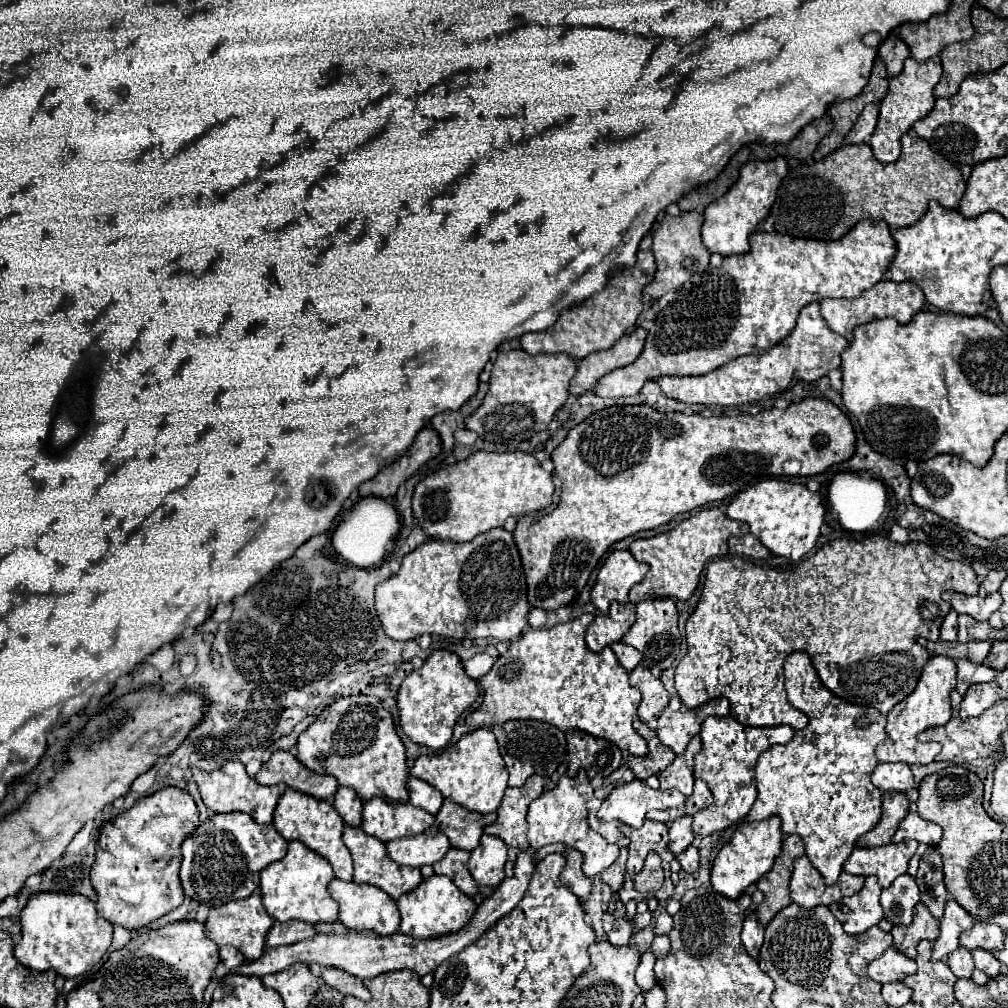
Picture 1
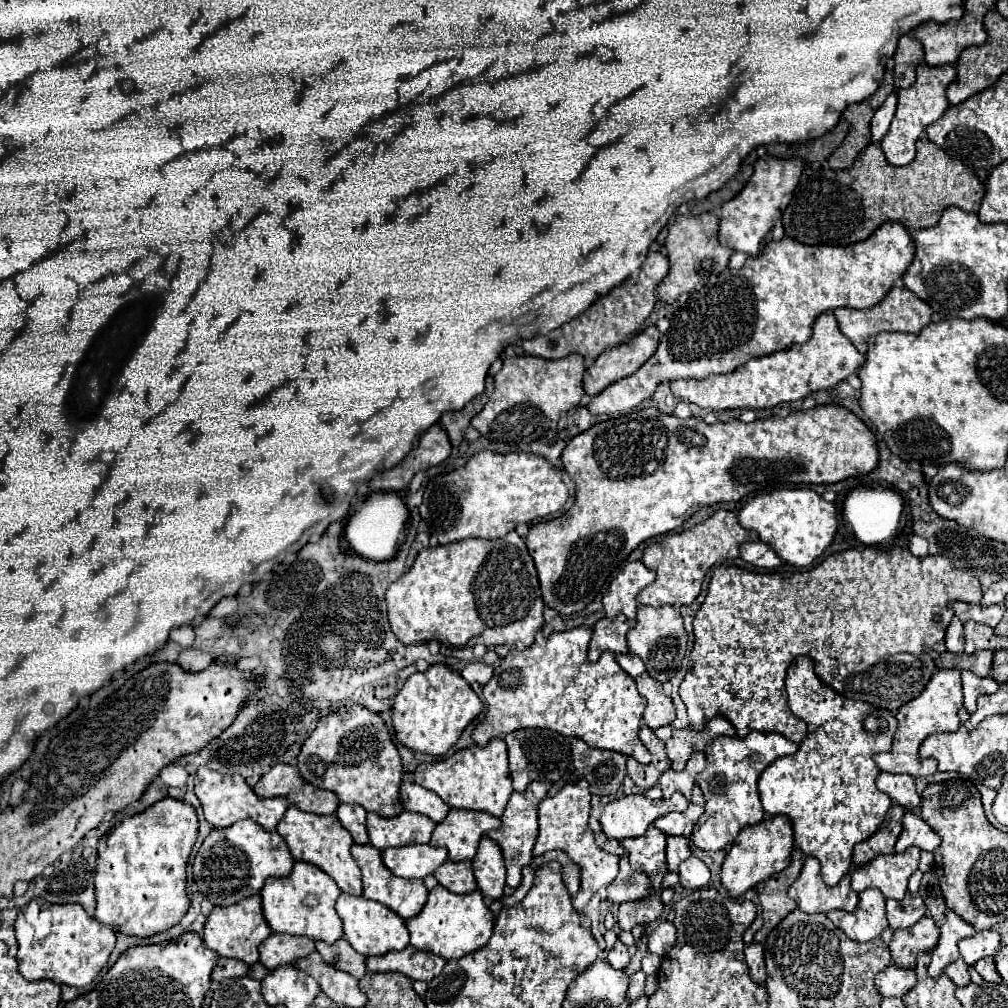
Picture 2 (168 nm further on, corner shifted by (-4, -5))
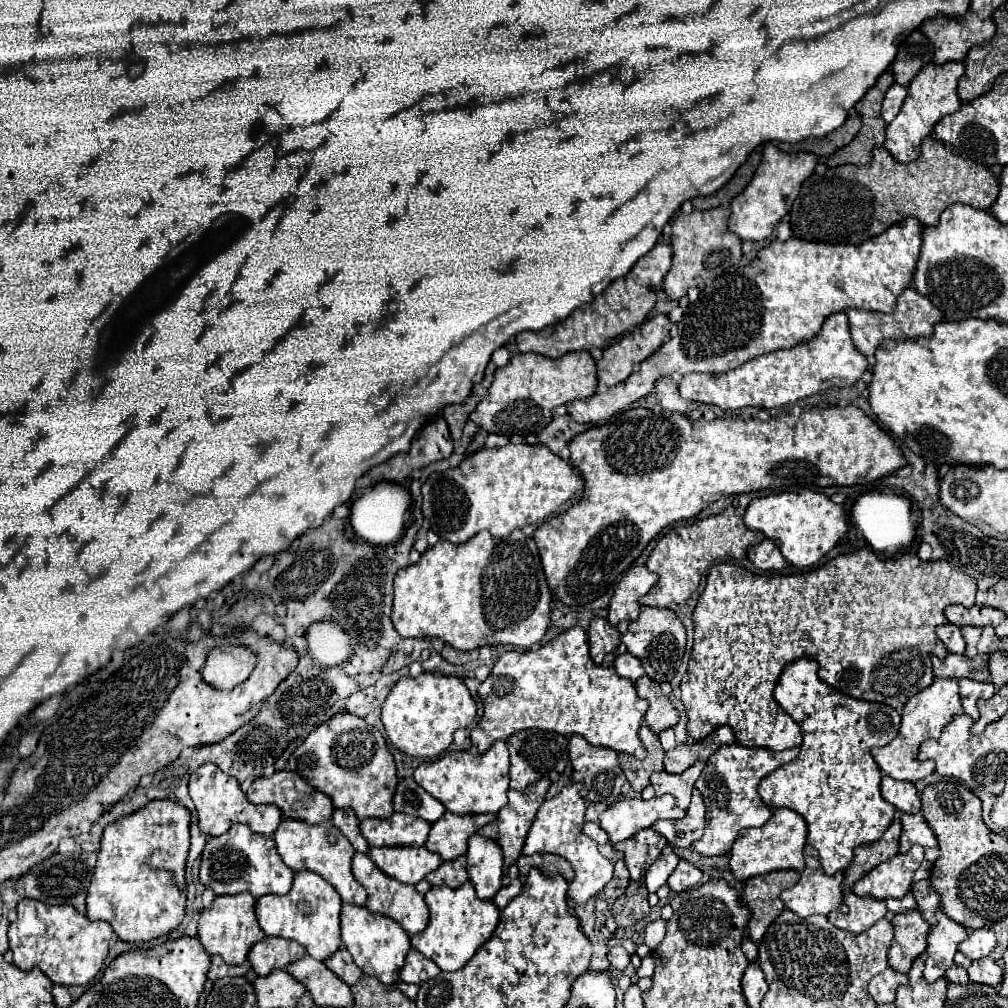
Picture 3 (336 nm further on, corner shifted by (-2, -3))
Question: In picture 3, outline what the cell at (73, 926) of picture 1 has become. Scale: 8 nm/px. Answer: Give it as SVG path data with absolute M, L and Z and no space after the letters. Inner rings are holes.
M23 899L17 905L17 921L9 925L13 963L23 971L39 967L55 985L87 985L101 971L111 939L113 929L109 923L91 921L71 905L47 907L31 899Z

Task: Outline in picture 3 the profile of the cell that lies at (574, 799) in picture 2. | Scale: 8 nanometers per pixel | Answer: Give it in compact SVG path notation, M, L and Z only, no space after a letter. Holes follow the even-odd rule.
M573 783L569 787L563 787L553 799L545 799L539 807L535 821L527 833L523 855L533 853L555 853L563 859L567 859L575 871L575 879L571 881L571 889L567 891L569 897L575 903L587 903L591 897L595 897L613 877L613 863L605 859L597 851L597 843L581 833L581 827L585 823L585 801L579 795L579 783Z

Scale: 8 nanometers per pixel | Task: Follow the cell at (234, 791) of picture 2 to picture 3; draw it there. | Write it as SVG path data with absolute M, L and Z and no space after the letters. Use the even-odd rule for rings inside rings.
M205 763L197 771L191 773L191 777L189 777L189 795L191 795L191 799L195 803L195 809L197 809L199 829L205 835L211 835L211 837L223 835L233 823L245 823L251 831L255 831L259 835L273 835L275 829L281 823L281 817L283 817L283 815L279 815L277 807L249 803L245 793L241 791L237 779L231 777L231 775L225 775L213 763Z

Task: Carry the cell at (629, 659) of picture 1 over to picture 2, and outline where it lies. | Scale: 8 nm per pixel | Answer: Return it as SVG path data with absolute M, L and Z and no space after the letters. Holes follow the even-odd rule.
M619 653L617 655L617 663L631 675L631 677L639 677L639 675L643 675L645 673L645 665L643 665L643 661L641 661L641 657L637 657L637 655L631 655L631 653Z

